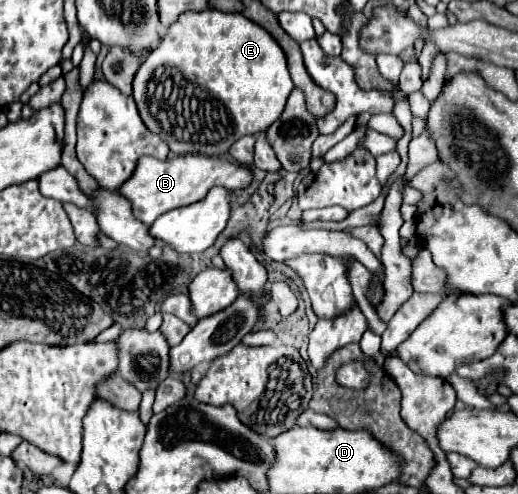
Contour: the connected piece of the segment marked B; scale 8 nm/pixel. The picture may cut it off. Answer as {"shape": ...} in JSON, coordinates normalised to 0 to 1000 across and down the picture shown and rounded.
{"shape":[[[380,310],[342,314],[319,326],[303,326],[295,318],[272,318],[257,358],[230,379],[230,391],[257,411],[257,435],[288,460],[307,435],[330,423],[388,407],[400,395],[400,387],[415,374],[427,374],[438,387],[477,383],[488,358],[492,354],[485,338],[450,330],[434,318],[403,318],[403,314],[380,314]]]}

